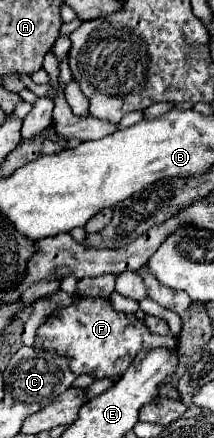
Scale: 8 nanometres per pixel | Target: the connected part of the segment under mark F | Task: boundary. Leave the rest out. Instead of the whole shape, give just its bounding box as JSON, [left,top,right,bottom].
[34,296,178,382]

